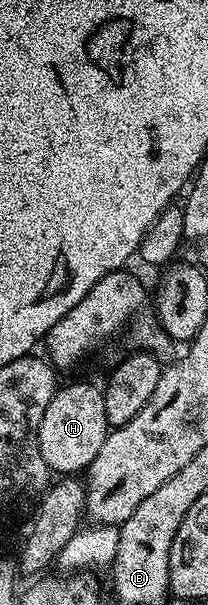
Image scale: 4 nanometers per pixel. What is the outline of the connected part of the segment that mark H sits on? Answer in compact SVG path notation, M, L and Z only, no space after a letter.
M71 383L68 387L60 386L45 409L45 417L41 417L39 426L41 457L48 469L52 472L59 471L55 473L60 476L67 477L72 473L86 472L87 468L91 466L93 457L97 457L97 453L101 453L101 445L105 441L108 430L102 386L94 387L91 383Z

